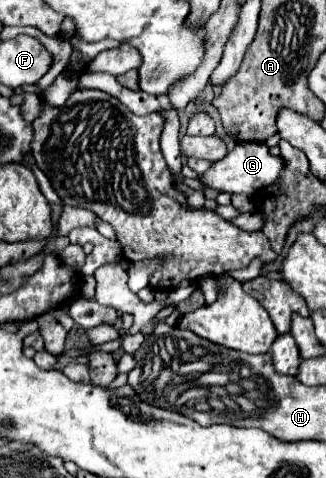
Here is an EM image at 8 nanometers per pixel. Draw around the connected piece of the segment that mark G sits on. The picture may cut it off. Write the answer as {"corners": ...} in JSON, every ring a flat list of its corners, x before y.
{"corners":[[237,144,223,160,215,162,205,174,201,174,201,180,219,192,229,192,229,194,255,194,257,190,273,184,285,168,285,160,281,156,273,156,265,144]]}

